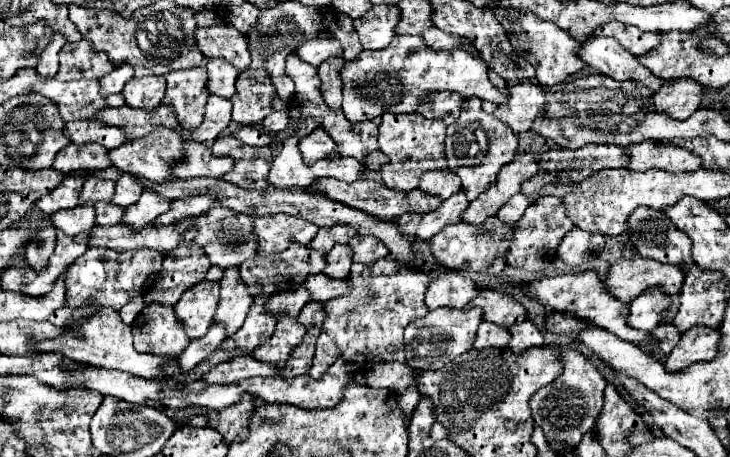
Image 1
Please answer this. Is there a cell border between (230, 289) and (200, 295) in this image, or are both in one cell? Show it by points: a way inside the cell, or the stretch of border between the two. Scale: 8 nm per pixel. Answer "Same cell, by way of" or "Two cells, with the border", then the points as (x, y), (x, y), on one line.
Two cells, with the border (214, 323), (216, 307), (219, 305), (220, 300), (219, 281)

